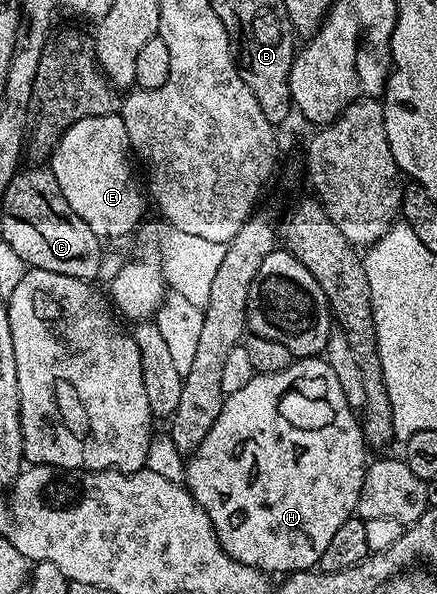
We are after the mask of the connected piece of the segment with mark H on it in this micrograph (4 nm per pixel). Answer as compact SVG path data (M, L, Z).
M320 356L302 357L294 360L293 364L287 367L287 371L275 371L275 375L262 373L254 375L251 383L247 383L247 387L242 387L239 391L226 396L223 407L219 411L219 417L215 419L211 431L207 431L207 439L203 439L203 443L199 443L196 451L184 462L183 484L189 490L189 494L197 500L199 507L207 511L215 535L223 551L227 551L231 559L260 569L266 575L300 573L312 570L320 562L323 550L327 547L327 543L331 543L335 531L339 531L340 525L347 518L356 514L359 491L363 487L365 478L367 464L365 452L367 452L367 446L361 430L361 422L358 414L347 403L343 390L339 387L339 379L335 376L335 371L331 371L331 367Z

